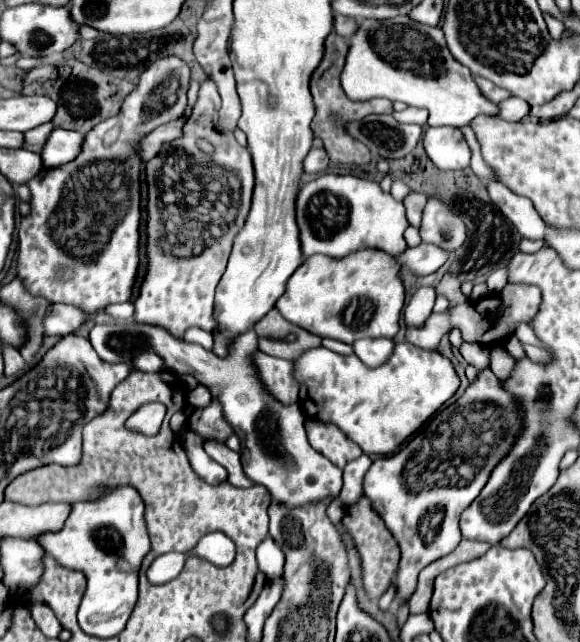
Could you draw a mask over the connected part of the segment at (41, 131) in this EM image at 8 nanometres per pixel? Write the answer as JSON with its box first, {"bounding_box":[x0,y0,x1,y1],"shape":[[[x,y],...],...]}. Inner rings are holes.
{"bounding_box":[24,123,56,153],"shape":[[[46,123],[42,127],[36,127],[36,129],[28,131],[28,133],[24,133],[26,135],[26,145],[24,147],[34,151],[34,153],[38,153],[40,149],[44,149],[44,143],[46,143],[46,139],[48,139],[52,129],[56,129],[56,125],[54,123]]]}

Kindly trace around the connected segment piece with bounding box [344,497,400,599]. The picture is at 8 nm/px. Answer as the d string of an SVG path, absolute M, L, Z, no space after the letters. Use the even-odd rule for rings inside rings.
M366 497L358 505L348 507L348 513L344 517L344 525L352 533L358 551L364 553L364 557L362 557L362 565L364 565L364 589L368 591L368 595L372 599L376 599L376 597L380 597L390 587L392 577L394 577L394 573L398 569L398 561L400 561L398 543L392 537L392 533L386 529L386 525L380 519L380 515L376 515L370 509L370 501Z

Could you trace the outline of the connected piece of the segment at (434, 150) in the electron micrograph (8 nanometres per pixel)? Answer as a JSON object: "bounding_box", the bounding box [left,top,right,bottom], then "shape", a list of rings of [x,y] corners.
{"bounding_box":[424,127,472,171],"shape":[[[428,127],[424,133],[424,149],[432,163],[442,171],[458,171],[470,167],[472,151],[456,127]]]}

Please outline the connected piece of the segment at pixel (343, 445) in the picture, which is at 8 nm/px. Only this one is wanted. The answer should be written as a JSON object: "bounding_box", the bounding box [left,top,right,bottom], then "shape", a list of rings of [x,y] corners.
{"bounding_box":[306,419,362,469],"shape":[[[308,419],[306,421],[306,435],[308,435],[308,443],[318,453],[322,453],[326,459],[330,459],[334,465],[338,465],[340,469],[346,467],[348,461],[354,461],[362,455],[360,447],[356,443],[352,443],[352,439],[348,439],[332,423]]]}

